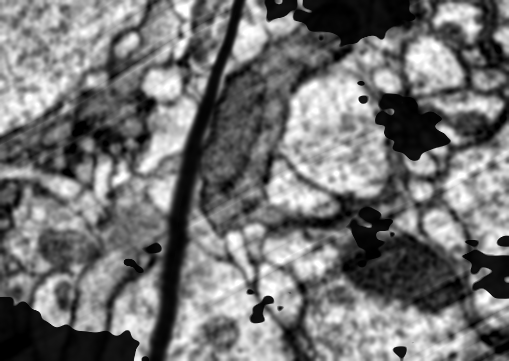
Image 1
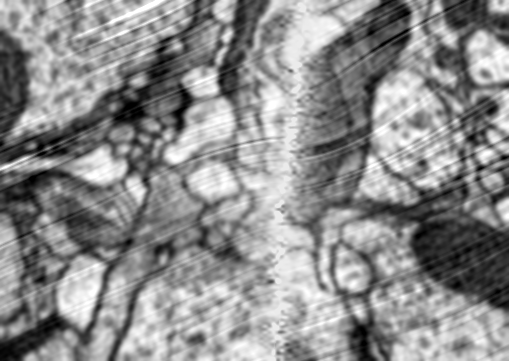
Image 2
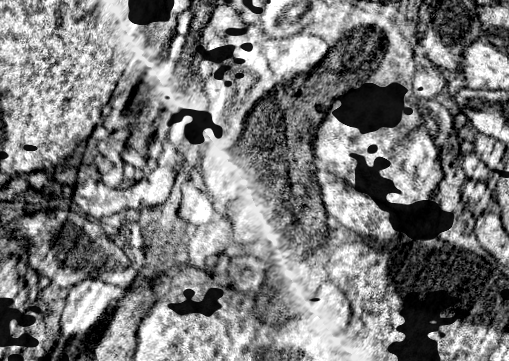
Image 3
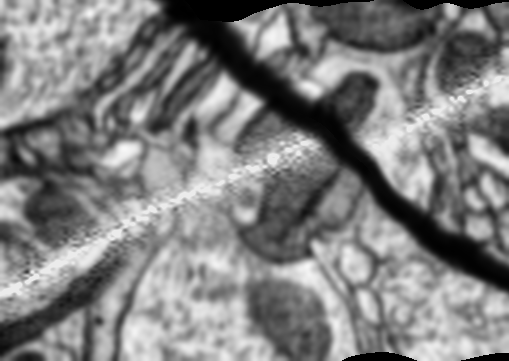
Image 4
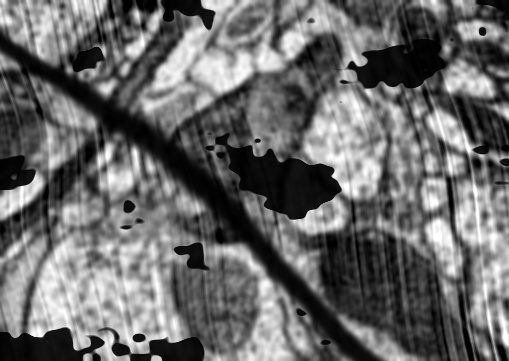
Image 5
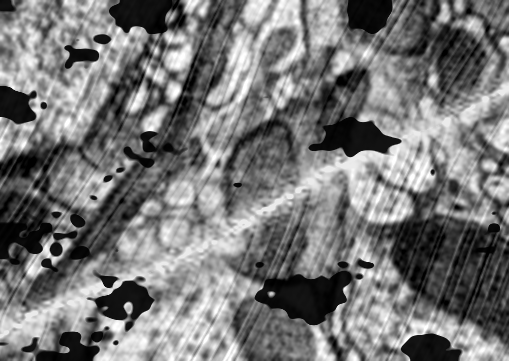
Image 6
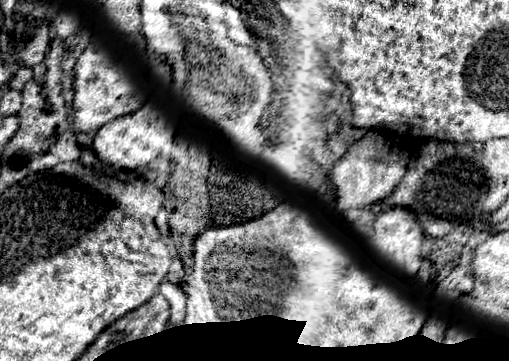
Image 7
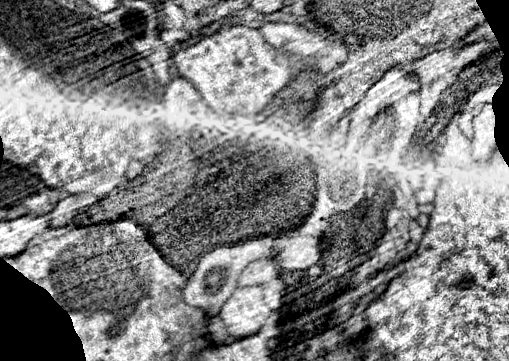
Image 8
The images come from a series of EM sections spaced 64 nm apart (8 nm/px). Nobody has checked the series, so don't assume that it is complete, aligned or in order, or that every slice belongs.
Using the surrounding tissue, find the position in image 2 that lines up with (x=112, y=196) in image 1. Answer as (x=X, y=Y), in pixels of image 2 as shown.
(x=142, y=184)

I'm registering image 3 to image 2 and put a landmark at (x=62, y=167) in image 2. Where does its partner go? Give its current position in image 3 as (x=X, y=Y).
(x=62, y=202)

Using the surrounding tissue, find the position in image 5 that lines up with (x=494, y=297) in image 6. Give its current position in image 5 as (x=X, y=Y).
(x=405, y=311)

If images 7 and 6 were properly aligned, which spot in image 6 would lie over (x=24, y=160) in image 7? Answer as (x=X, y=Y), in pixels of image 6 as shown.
(x=483, y=213)

